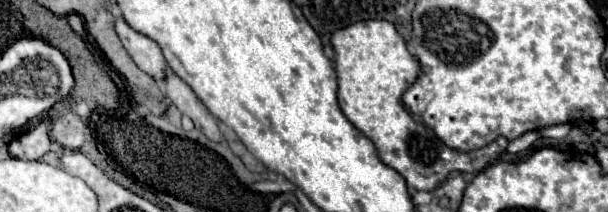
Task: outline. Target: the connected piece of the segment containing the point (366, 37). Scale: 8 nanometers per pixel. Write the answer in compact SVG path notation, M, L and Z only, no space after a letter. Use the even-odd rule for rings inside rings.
M382 19L360 21L332 33L330 41L336 51L338 103L342 113L374 143L380 159L388 167L396 169L410 189L434 191L452 171L478 173L496 163L506 151L508 139L498 137L478 151L458 153L444 145L434 133L430 133L430 129L426 133L422 123L408 113L402 103L402 95L420 75L420 65L410 55L404 39L392 23Z

